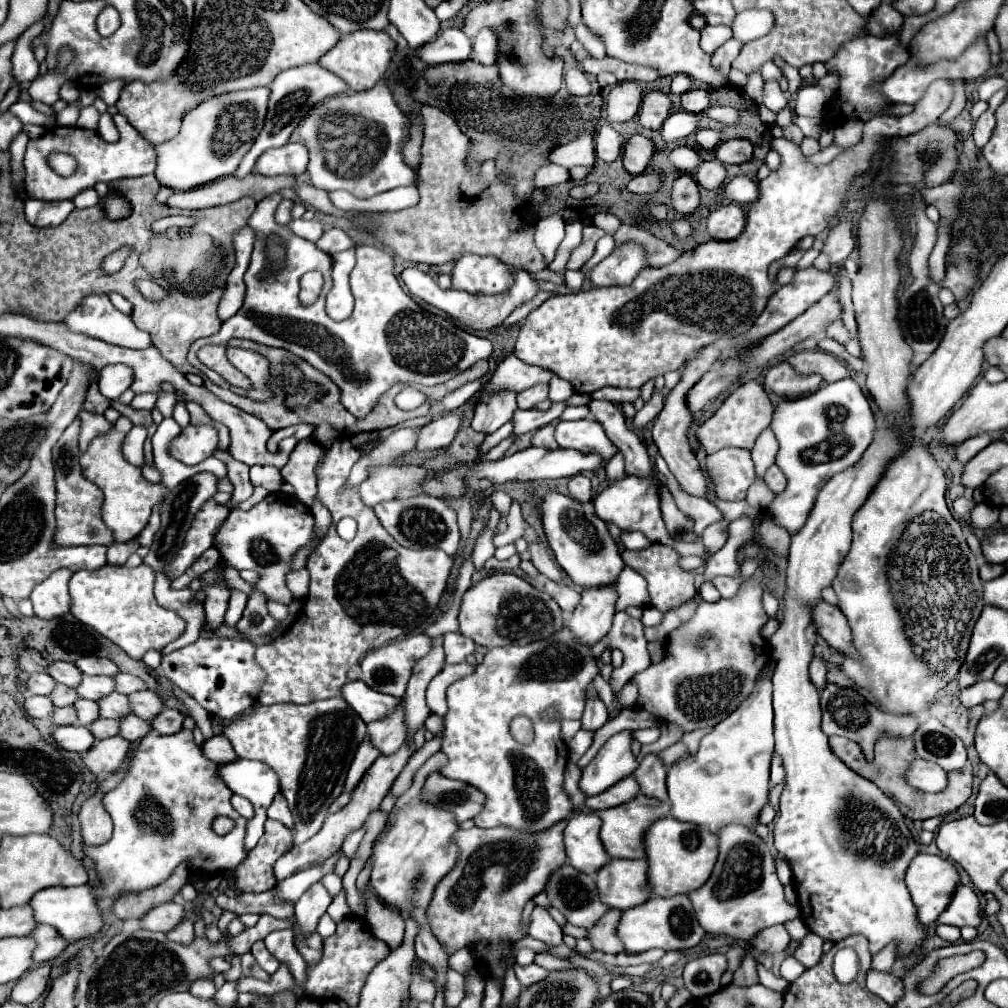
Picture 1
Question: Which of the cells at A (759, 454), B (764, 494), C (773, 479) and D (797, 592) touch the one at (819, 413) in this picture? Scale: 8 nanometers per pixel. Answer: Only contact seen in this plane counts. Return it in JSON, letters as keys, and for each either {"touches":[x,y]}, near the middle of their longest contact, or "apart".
{"A":{"touches":[777,443]},"B":{"touches":[769,501]},"C":{"touches":[784,476]},"D":{"touches":[833,476]}}

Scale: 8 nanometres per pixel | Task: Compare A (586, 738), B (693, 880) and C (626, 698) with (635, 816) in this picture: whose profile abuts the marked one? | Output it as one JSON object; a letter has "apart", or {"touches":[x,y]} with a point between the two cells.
{"A":"apart","B":{"touches":[647,830]},"C":"apart"}

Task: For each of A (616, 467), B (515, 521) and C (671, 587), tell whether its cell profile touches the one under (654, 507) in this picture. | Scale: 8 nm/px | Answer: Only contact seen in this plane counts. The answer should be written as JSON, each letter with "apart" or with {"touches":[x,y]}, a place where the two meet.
{"A":{"touches":[619,478]},"B":"apart","C":{"touches":[668,545]}}

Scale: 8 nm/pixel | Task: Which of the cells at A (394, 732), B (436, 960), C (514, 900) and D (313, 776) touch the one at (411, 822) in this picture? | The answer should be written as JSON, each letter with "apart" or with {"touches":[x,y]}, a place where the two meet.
{"A":"apart","B":{"touches":[416,907]},"C":{"touches":[450,869]},"D":"apart"}

